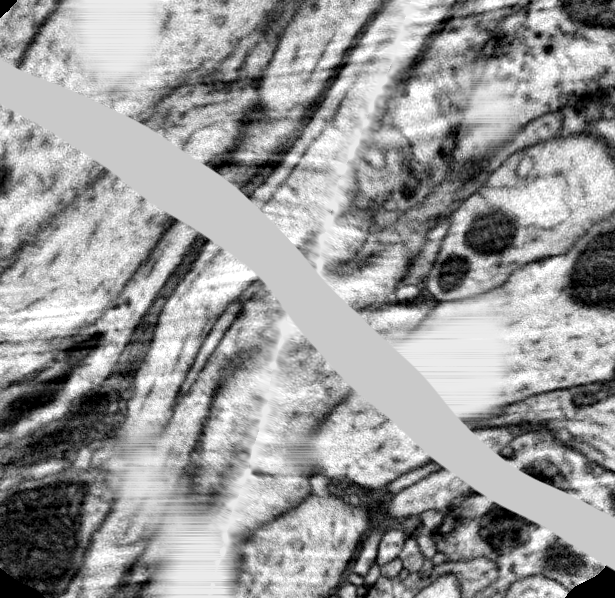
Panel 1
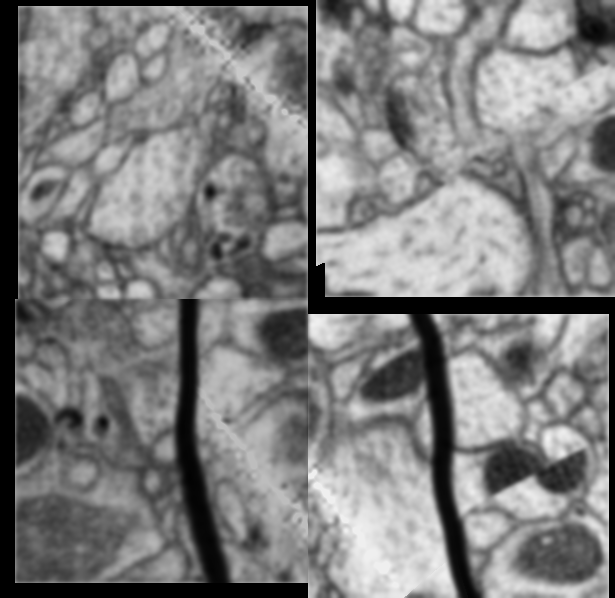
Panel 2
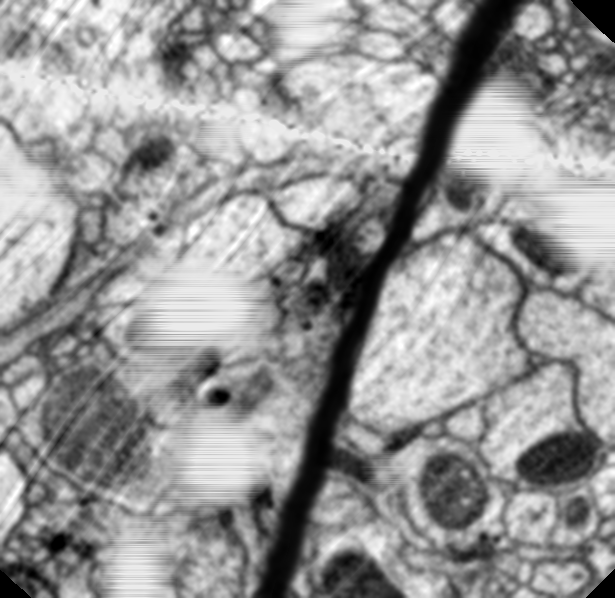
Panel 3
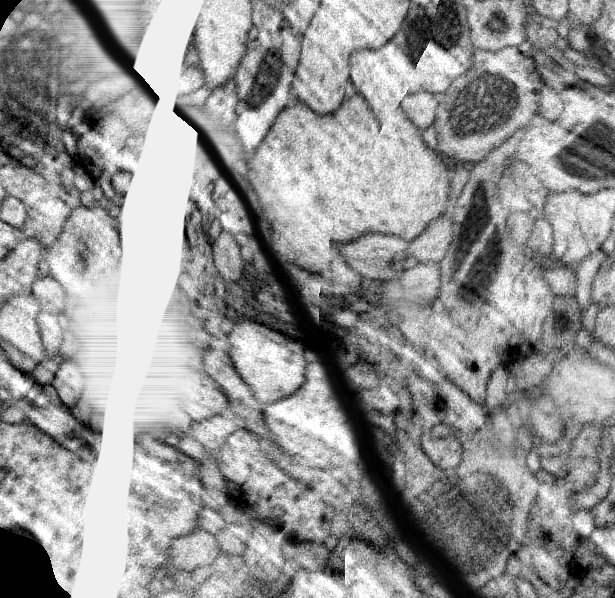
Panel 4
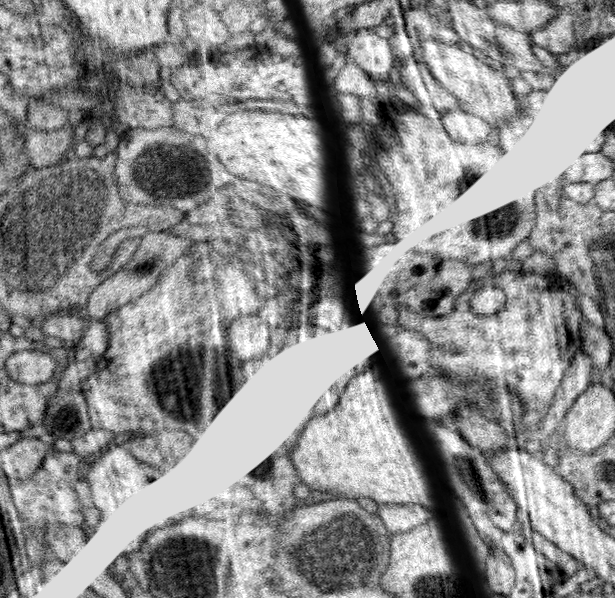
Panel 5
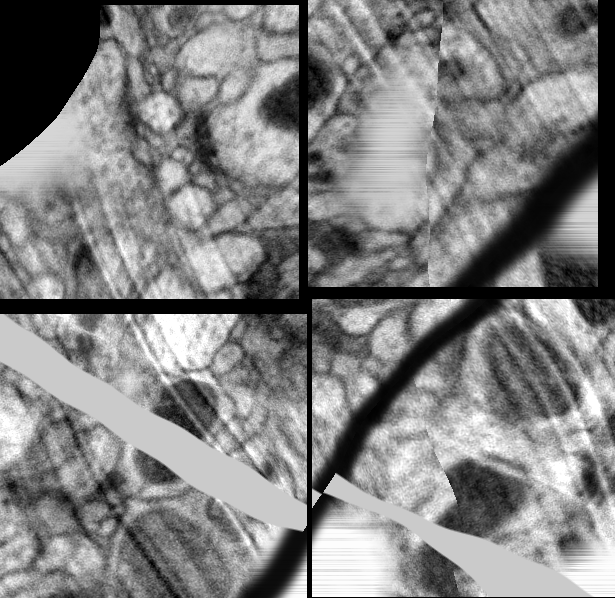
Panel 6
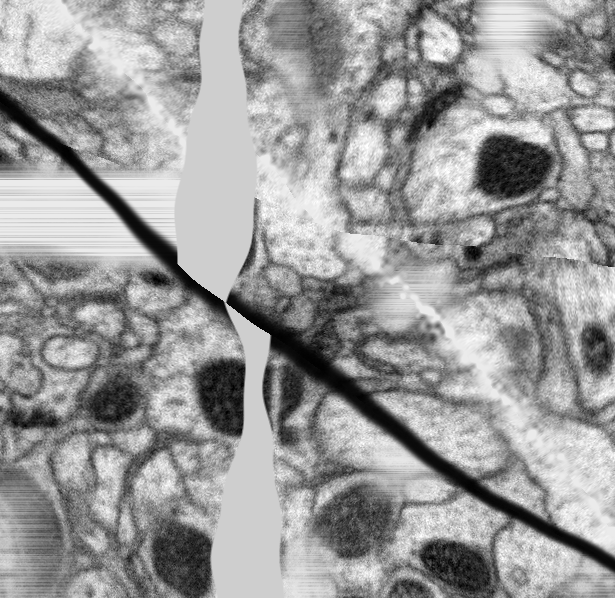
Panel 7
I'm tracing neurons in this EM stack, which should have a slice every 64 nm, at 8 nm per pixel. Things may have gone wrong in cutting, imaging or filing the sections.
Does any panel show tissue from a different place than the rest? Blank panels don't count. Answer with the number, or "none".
1

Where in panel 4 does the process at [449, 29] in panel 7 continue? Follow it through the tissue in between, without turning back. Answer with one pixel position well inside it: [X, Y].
[68, 380]

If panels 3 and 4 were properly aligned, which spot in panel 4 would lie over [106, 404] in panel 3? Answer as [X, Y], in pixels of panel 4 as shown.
[440, 505]

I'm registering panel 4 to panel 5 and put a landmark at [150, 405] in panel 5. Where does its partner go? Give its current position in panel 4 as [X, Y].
[508, 280]

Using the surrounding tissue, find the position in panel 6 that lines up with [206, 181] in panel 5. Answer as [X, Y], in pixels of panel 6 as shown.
[209, 389]

